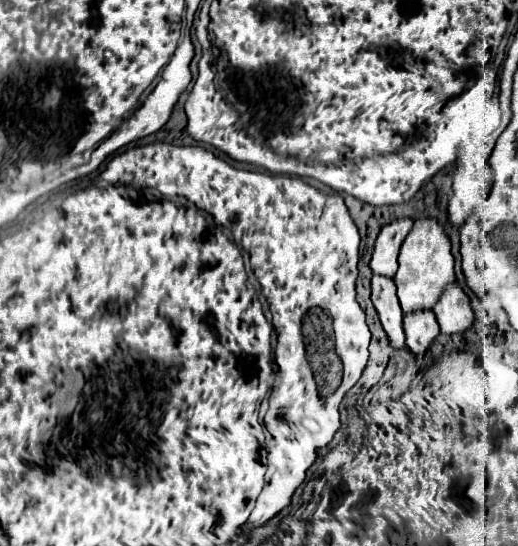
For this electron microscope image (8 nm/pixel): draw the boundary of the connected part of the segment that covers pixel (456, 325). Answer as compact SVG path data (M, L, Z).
M457 281L447 285L447 293L443 293L443 297L439 297L433 311L441 325L441 333L447 333L447 335L461 333L461 331L469 329L475 321L471 301L469 301L467 293L457 285Z

